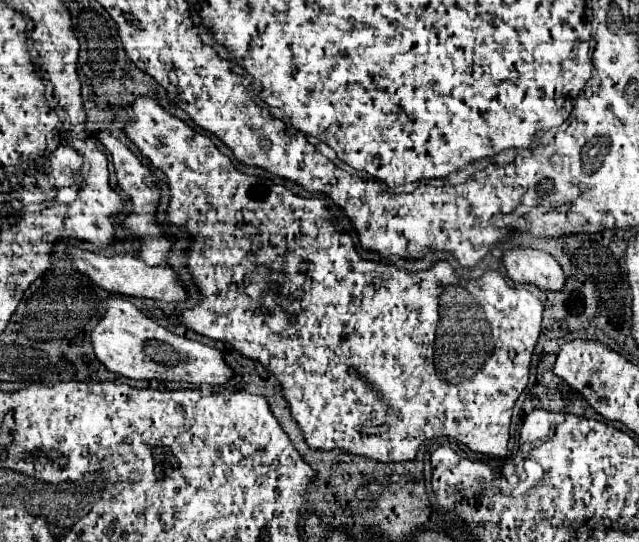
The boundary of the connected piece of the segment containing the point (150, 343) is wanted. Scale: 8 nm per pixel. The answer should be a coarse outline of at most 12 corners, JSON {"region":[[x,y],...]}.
{"region":[[110,295],[96,357],[128,379],[224,385],[216,347]]}

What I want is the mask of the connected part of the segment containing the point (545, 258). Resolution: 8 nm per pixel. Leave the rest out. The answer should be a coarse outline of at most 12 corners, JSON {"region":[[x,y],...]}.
{"region":[[536,249],[506,251],[514,283],[562,291],[566,275]]}

